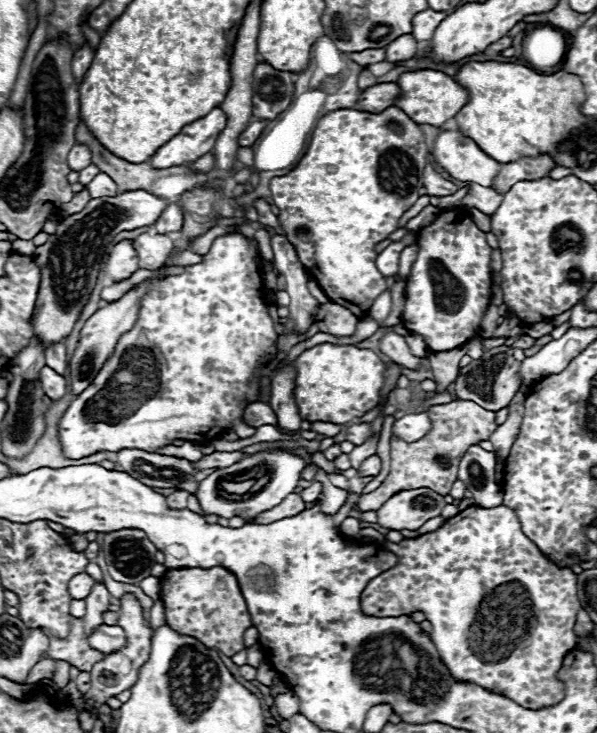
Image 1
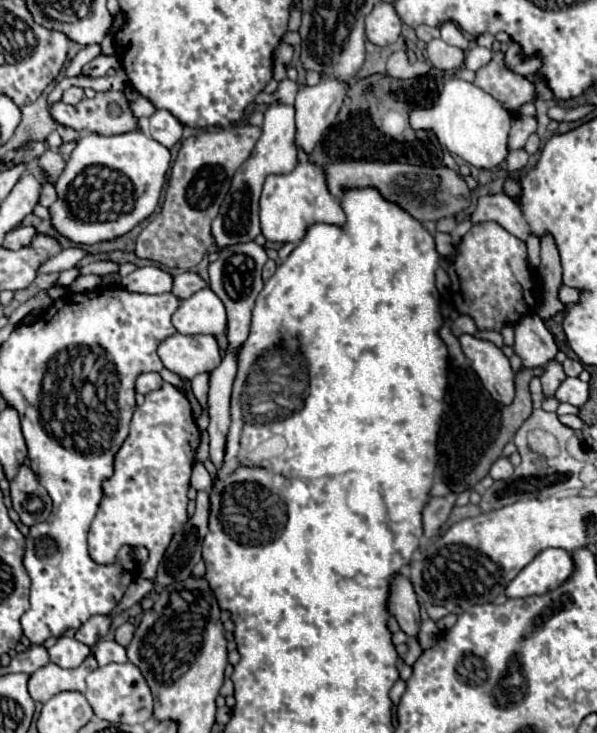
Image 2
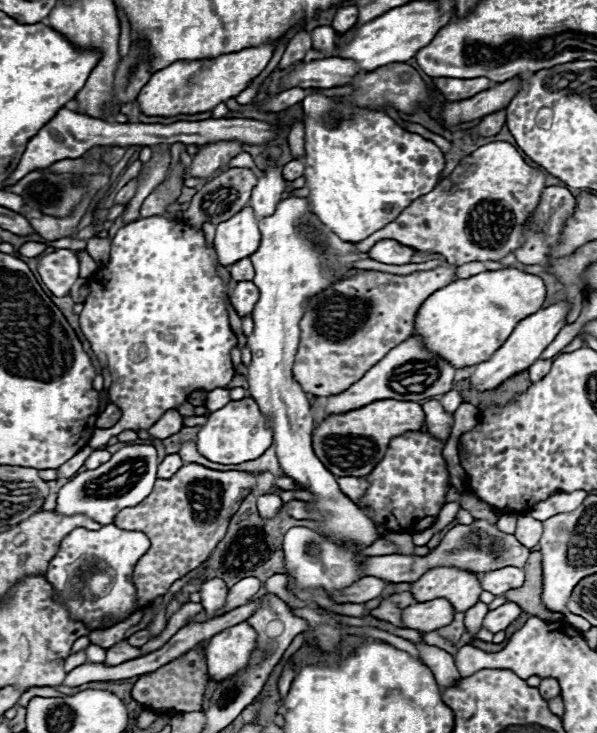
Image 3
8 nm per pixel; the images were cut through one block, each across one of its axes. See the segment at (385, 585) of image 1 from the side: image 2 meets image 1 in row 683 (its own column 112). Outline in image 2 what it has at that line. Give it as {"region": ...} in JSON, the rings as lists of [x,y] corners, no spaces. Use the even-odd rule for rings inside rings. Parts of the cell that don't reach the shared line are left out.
{"region":[[[164,384],[160,390],[146,394],[146,402],[134,410],[128,438],[114,456],[114,474],[102,484],[102,502],[88,533],[88,550],[94,562],[112,564],[114,556],[122,546],[144,546],[148,548],[150,558],[142,568],[142,578],[154,578],[158,562],[162,560],[164,550],[172,540],[174,532],[178,532],[188,522],[186,492],[190,486],[190,472],[194,466],[198,444],[200,430],[194,422],[188,398],[180,390],[170,384]]]}

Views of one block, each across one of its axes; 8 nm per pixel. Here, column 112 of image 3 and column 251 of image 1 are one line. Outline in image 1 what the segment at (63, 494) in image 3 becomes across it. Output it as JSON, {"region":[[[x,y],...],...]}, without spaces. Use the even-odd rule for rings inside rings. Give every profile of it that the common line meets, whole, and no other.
{"region":[[[258,450],[244,460],[228,466],[218,468],[206,480],[200,482],[198,500],[204,514],[218,514],[224,518],[242,516],[246,522],[264,510],[280,504],[288,494],[294,492],[296,484],[300,482],[300,474],[308,462],[296,454],[282,452],[282,450]]]}

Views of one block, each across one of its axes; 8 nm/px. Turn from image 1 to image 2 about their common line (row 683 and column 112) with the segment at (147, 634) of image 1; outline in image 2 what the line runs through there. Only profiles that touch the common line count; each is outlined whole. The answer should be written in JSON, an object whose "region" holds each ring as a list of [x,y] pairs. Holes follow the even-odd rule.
{"region":[[[98,92],[96,98],[92,98],[92,100],[84,98],[74,106],[64,104],[64,102],[56,102],[52,106],[52,116],[56,122],[60,122],[68,128],[74,128],[78,132],[88,130],[88,132],[94,132],[98,136],[114,136],[114,134],[126,134],[126,132],[140,130],[140,122],[134,116],[124,92]]]}

